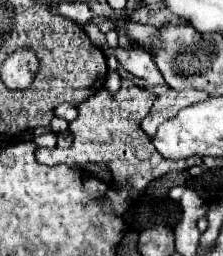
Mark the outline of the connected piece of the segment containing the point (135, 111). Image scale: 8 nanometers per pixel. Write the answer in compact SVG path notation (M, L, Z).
M121 80L121 88L117 94L111 94L107 88L93 94L85 102L77 106L79 114L69 124L69 132L73 134L73 144L65 150L43 150L39 156L39 150L35 152L37 160L47 166L67 164L69 168L83 168L85 164L101 164L107 166L113 174L115 186L121 190L123 186L135 196L141 194L147 184L167 172L173 170L187 170L191 166L203 164L199 156L185 158L185 160L165 160L153 146L151 138L139 128L139 122L147 116L155 102L155 94L149 90L137 88L131 80Z

